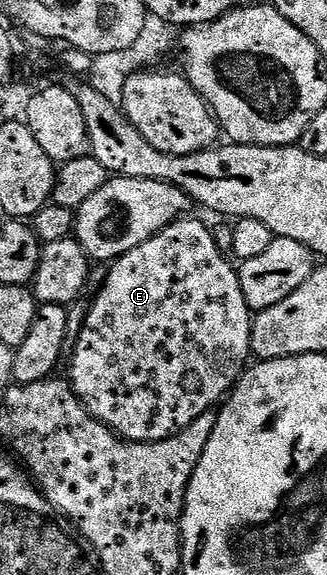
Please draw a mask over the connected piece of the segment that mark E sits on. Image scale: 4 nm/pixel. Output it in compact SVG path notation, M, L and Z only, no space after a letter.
M187 219L176 220L164 232L159 232L152 240L145 241L140 248L134 248L132 252L127 252L110 265L111 273L108 274L99 297L92 302L91 309L87 312L87 321L79 332L79 341L75 344L75 395L95 419L107 425L115 435L136 444L153 444L157 440L167 440L170 436L176 436L182 428L188 428L197 418L212 411L239 383L239 377L243 375L252 359L253 313L245 302L236 265L223 256L221 250L217 250L217 242L211 237L211 228L208 225L203 225L199 220Z

